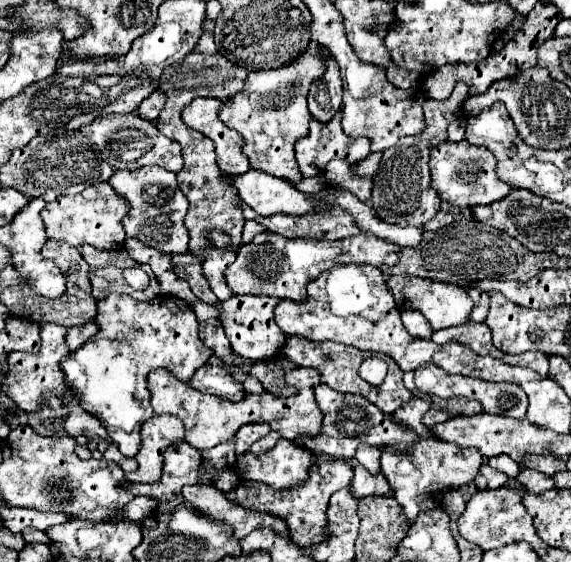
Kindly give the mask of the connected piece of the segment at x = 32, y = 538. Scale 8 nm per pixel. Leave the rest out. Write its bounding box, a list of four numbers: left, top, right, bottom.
[22,527,54,545]

